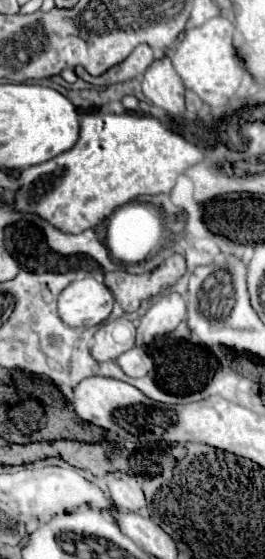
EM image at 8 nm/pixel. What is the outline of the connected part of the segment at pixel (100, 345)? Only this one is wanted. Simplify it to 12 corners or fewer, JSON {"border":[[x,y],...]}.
{"border":[[103,323],[91,345],[97,361],[113,361],[135,345],[135,323]]}

